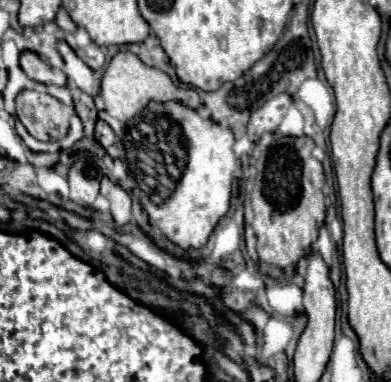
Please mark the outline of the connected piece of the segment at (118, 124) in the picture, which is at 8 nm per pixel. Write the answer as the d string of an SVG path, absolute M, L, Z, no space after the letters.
M130 50L116 52L112 56L104 76L102 76L99 94L94 97L98 117L107 122L117 136L123 137L125 134L122 133L127 128L128 120L132 120L142 108L146 108L146 104L150 100L158 100L158 102L176 100L176 102L182 102L182 104L186 104L186 106L190 106L194 110L200 106L200 96L198 96L196 88L176 86L166 72L146 66Z

